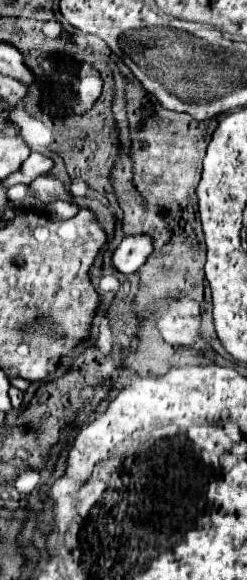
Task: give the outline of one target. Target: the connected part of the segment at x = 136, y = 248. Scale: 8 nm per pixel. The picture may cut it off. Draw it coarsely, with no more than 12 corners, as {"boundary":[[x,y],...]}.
{"boundary":[[129,235],[113,253],[119,273],[135,273],[153,253],[153,237]]}

